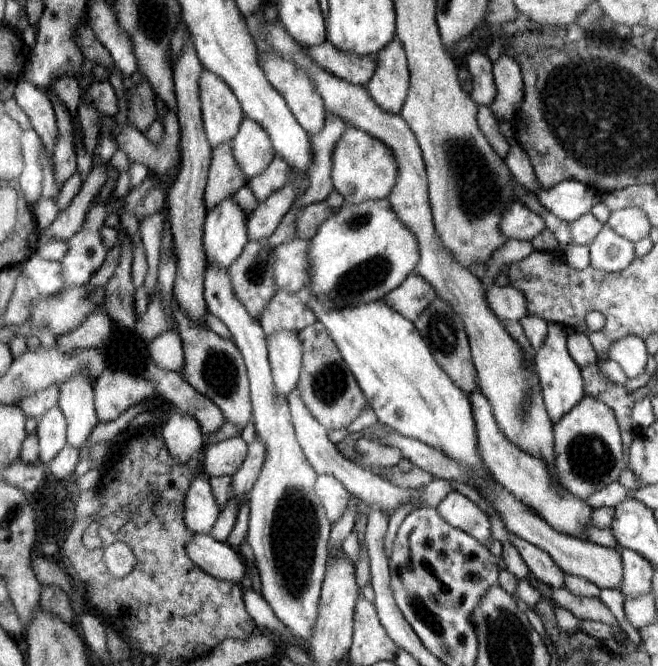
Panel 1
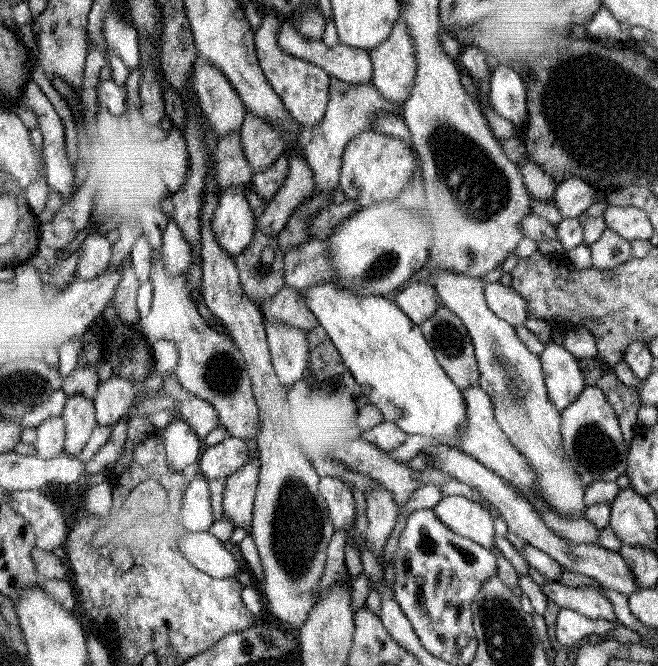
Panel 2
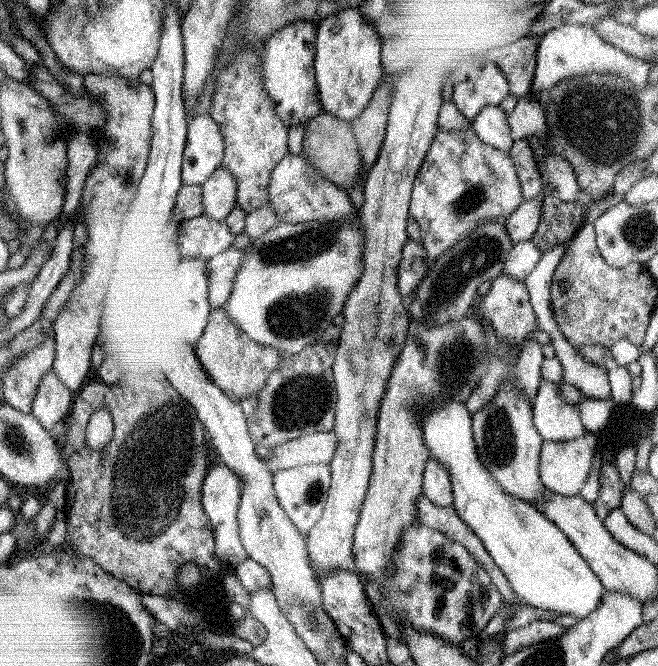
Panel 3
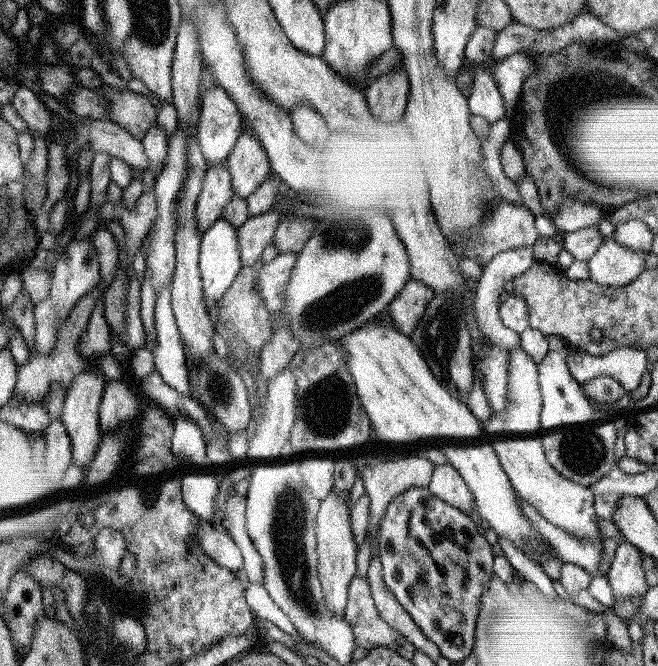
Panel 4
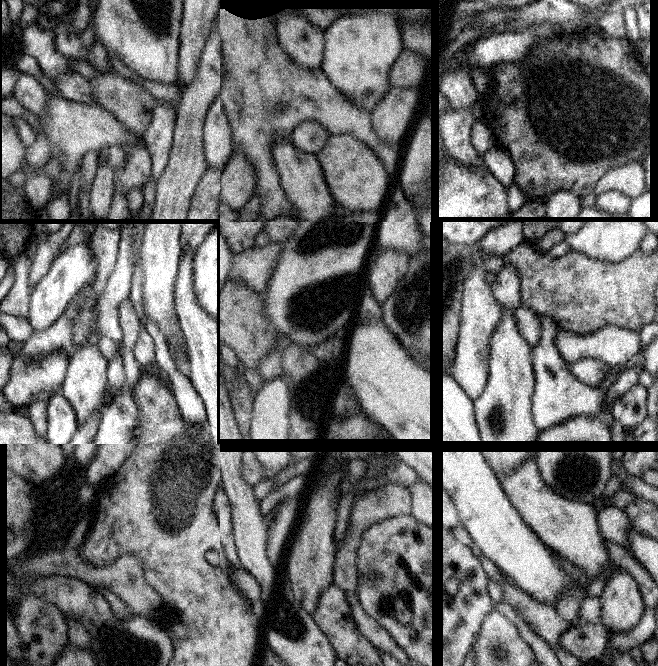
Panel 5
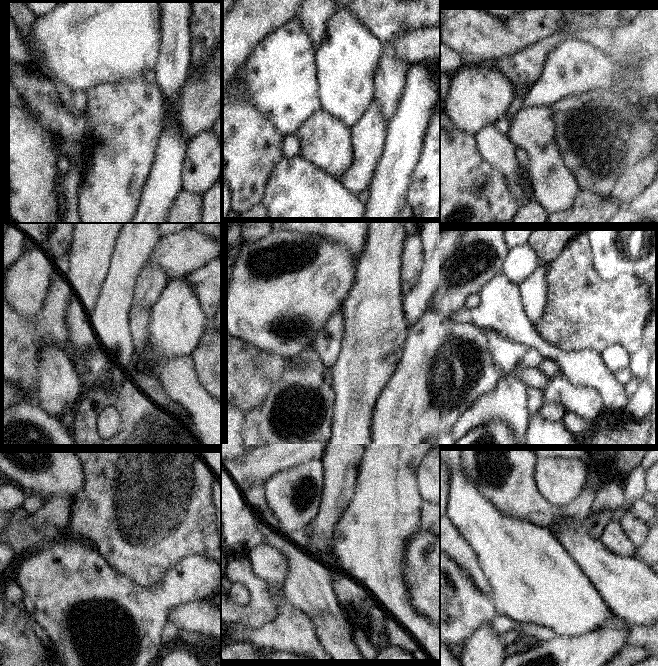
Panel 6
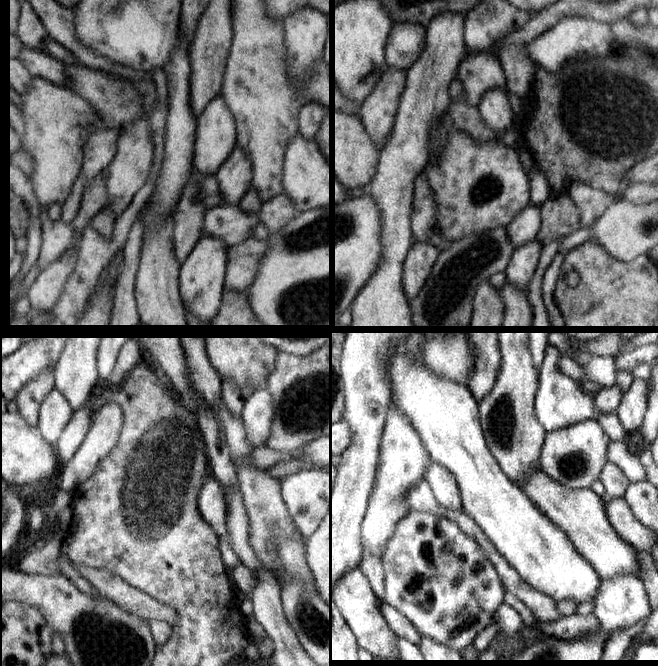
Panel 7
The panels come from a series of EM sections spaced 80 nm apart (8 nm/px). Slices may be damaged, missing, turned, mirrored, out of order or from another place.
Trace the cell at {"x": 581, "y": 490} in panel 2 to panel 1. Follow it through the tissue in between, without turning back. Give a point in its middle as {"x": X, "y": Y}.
{"x": 508, "y": 379}

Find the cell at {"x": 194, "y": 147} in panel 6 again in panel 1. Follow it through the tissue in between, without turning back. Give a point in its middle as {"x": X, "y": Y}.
{"x": 222, "y": 114}

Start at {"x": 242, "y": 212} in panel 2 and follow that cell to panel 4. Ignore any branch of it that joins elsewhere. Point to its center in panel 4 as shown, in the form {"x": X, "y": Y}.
{"x": 220, "y": 258}

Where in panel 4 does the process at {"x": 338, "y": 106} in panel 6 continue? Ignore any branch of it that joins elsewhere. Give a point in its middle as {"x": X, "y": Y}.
{"x": 358, "y": 32}

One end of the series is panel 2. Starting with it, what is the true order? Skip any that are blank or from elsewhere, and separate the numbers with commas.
2, 1, 4, 5, 7, 3, 6

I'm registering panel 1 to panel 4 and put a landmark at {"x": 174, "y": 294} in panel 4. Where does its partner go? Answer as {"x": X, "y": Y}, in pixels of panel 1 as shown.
{"x": 171, "y": 281}

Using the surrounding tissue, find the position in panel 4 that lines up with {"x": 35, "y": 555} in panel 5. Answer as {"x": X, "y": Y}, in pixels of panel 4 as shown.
{"x": 15, "y": 535}

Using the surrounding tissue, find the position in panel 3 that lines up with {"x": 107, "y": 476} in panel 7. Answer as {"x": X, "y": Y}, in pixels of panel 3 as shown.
{"x": 105, "y": 471}

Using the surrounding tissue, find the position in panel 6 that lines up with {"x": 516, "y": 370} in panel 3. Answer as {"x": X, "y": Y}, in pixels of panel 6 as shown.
{"x": 507, "y": 383}

